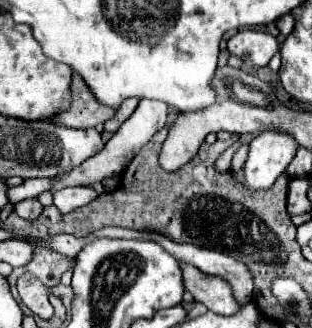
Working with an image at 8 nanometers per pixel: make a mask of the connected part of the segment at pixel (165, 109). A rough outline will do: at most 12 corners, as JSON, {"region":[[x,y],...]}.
{"region":[[141,99],[135,113],[51,193],[123,173],[133,155],[165,127],[169,105]]}

